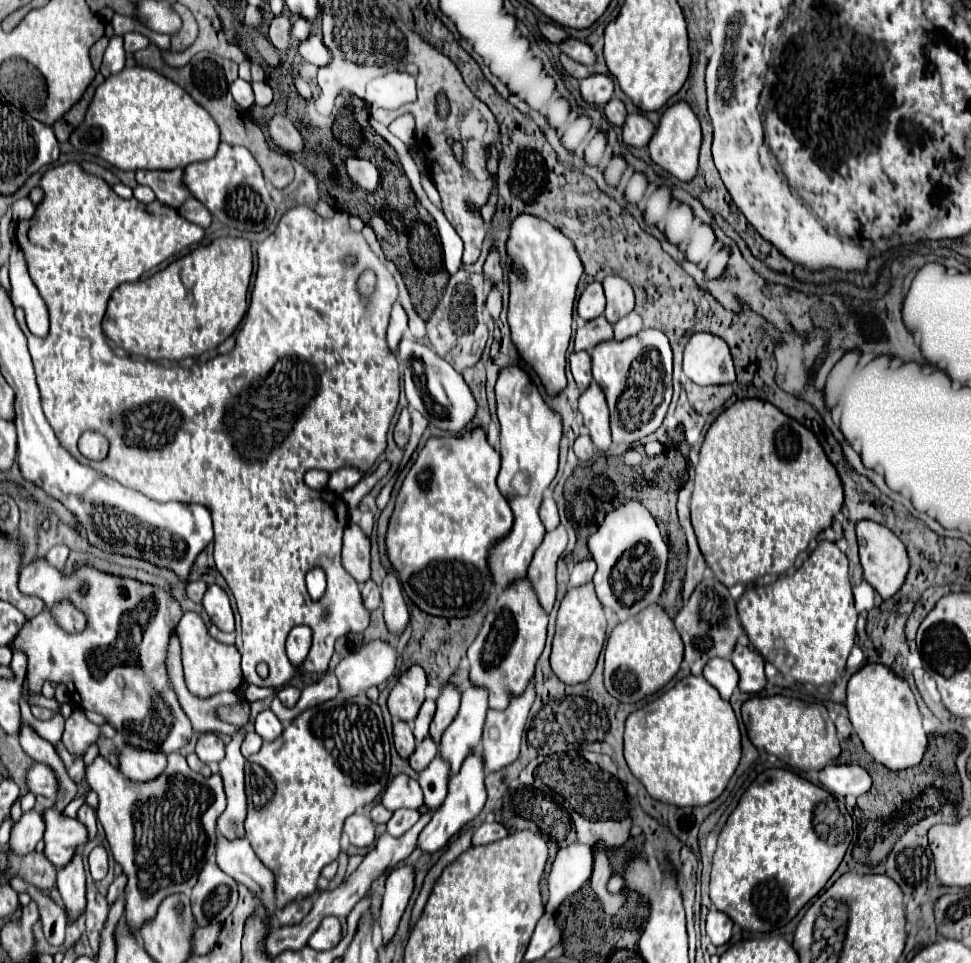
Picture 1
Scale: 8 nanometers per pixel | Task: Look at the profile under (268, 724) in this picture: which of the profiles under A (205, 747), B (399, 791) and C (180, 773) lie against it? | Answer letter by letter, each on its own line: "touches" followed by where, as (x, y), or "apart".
A: apart
B: apart
C: apart

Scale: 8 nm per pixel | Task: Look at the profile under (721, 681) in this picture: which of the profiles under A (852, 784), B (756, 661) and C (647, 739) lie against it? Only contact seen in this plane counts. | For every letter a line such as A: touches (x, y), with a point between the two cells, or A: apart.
A: apart
B: touches (737, 672)
C: touches (715, 688)

